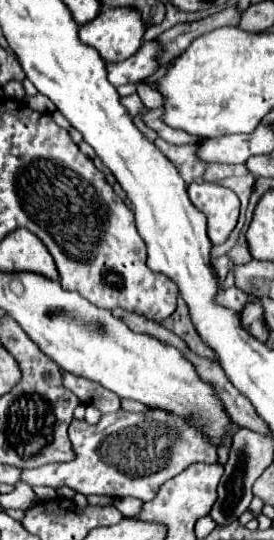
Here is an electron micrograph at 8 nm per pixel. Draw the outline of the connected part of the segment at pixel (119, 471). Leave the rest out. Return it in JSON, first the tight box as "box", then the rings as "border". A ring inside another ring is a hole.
{"box":[22,410,218,502],"border":[[[120,410],[118,414],[106,414],[96,426],[84,420],[72,420],[70,442],[76,458],[64,464],[46,464],[32,470],[22,470],[22,482],[28,486],[68,486],[78,494],[104,494],[104,496],[132,496],[148,502],[156,496],[158,488],[186,470],[190,464],[206,462],[214,464],[218,454],[202,434],[182,426],[178,418],[162,414],[162,410],[148,410],[146,414],[130,414]]]}

